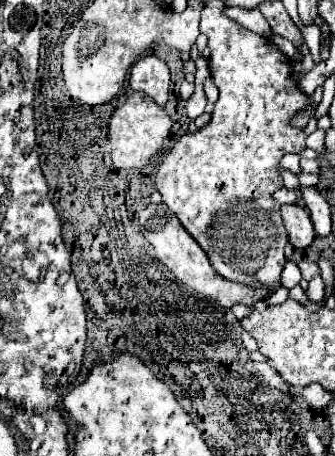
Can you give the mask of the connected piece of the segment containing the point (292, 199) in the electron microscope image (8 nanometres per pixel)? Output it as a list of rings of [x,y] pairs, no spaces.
[[[278,189],[278,193],[274,193],[274,201],[278,201],[280,205],[294,205],[296,203],[296,191],[290,191],[290,189]]]

